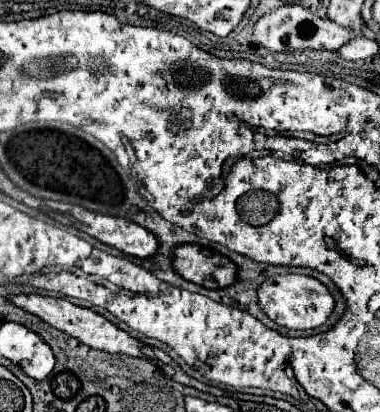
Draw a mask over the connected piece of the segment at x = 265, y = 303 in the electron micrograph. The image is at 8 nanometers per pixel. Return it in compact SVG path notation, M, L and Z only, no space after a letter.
M284 274L272 276L262 282L262 286L258 288L258 306L278 326L284 326L288 330L312 330L326 322L334 308L334 298L330 296L328 288L312 276Z

